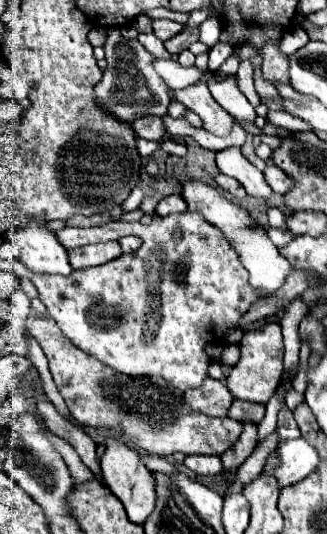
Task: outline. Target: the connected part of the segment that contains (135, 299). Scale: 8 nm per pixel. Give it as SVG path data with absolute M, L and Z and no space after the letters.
M172 213L166 217L154 217L150 225L140 221L114 221L102 227L78 229L64 227L56 231L58 241L70 249L88 243L100 243L118 239L122 235L138 235L142 247L134 253L120 255L116 261L100 265L96 269L72 271L68 277L48 274L34 274L24 265L20 267L19 277L28 277L38 291L40 301L46 305L52 319L62 329L78 349L94 355L102 363L110 365L124 375L158 375L176 389L194 389L202 385L208 377L210 357L206 355L206 345L220 343L224 333L236 329L248 313L250 305L262 295L250 285L248 273L234 253L234 247L226 237L222 237L214 225L202 221L202 213Z

